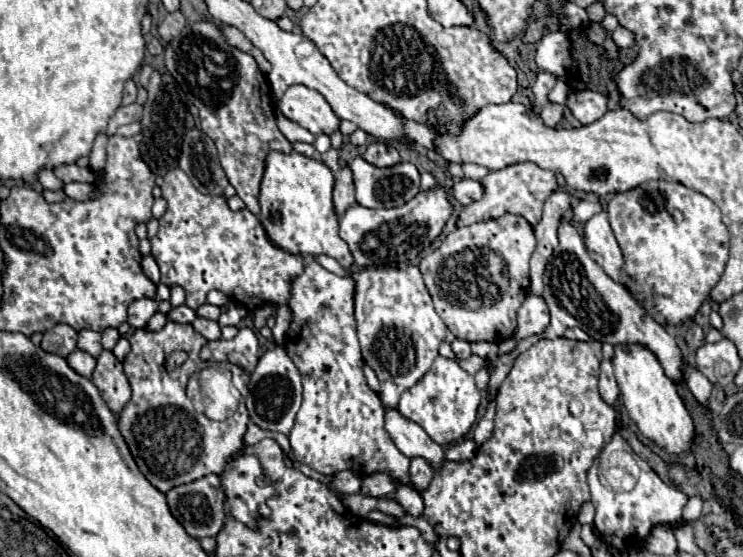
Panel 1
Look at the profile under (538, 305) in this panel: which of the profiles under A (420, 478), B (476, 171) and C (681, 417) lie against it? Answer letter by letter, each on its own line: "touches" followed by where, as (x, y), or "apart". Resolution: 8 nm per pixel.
A: apart
B: apart
C: apart

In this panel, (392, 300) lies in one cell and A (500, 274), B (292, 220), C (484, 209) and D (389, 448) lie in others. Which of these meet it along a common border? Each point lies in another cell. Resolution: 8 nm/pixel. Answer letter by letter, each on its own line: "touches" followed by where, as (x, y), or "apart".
A: touches (432, 300)
B: touches (335, 260)
C: apart
D: touches (353, 301)

